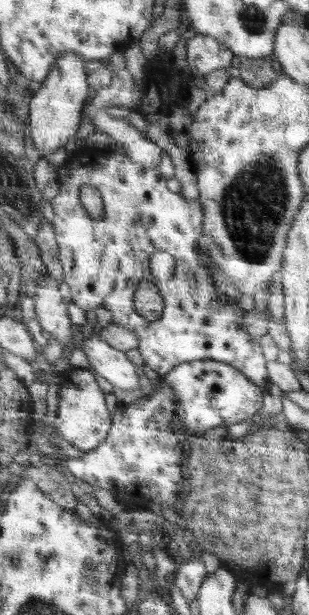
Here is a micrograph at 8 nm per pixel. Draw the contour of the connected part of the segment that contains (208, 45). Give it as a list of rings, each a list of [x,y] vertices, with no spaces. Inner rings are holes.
[[[193,33],[186,43],[186,60],[194,76],[205,77],[219,68],[231,66],[236,54],[219,39]]]

